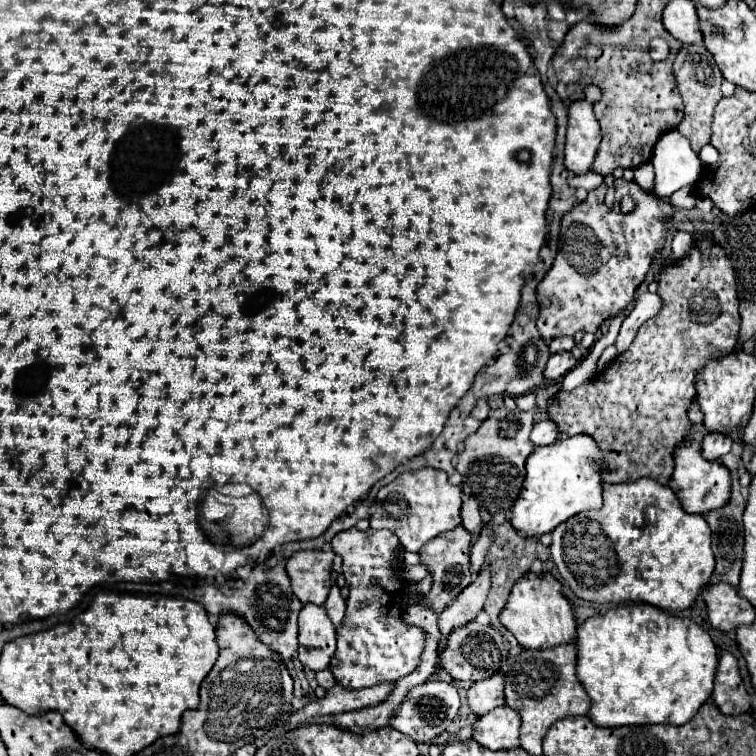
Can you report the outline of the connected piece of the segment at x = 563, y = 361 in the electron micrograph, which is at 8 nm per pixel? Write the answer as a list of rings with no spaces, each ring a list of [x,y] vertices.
[[[559,352],[559,354],[551,354],[543,374],[547,380],[557,380],[557,378],[563,378],[575,366],[577,366],[577,360],[571,356],[571,352]]]

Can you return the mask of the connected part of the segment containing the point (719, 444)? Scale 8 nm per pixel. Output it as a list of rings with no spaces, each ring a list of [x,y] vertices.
[[[711,432],[703,438],[701,454],[705,460],[719,460],[723,454],[727,454],[731,450],[731,444],[733,444],[733,440],[727,434]]]

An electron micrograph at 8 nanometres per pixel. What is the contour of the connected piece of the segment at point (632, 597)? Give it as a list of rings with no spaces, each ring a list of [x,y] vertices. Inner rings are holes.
[[[651,478],[605,484],[601,510],[589,510],[569,518],[551,536],[551,558],[561,578],[575,596],[595,604],[647,602],[661,610],[681,612],[709,584],[715,568],[711,532],[705,518],[701,514],[687,514],[675,492]],[[641,508],[643,528],[633,522],[641,514]]]

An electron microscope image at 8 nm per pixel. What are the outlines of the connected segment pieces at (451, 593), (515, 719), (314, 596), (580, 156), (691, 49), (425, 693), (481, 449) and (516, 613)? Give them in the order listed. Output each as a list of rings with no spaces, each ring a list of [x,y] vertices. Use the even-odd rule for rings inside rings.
[[[457,526],[449,532],[443,532],[441,536],[431,538],[421,550],[421,560],[425,566],[429,566],[431,576],[433,576],[433,588],[431,592],[425,596],[425,602],[431,608],[437,608],[437,612],[443,612],[443,608],[465,588],[473,582],[471,576],[471,562],[469,562],[469,554],[471,554],[471,544],[473,544],[473,534],[469,530],[465,530],[463,526]]]
[[[501,706],[475,722],[473,740],[489,750],[517,748],[519,746],[521,714],[509,706]]]
[[[299,550],[287,560],[287,574],[293,584],[295,596],[305,604],[323,604],[331,588],[331,566],[335,552]]]
[[[581,100],[569,106],[569,128],[565,142],[565,166],[573,174],[589,172],[601,144],[599,122],[593,116],[591,102]]]
[[[683,44],[681,50],[675,56],[673,62],[673,74],[675,74],[675,84],[681,92],[683,104],[685,104],[685,118],[683,122],[677,126],[677,130],[691,142],[693,152],[699,154],[699,150],[709,144],[711,140],[711,122],[713,122],[713,108],[717,106],[717,102],[721,100],[721,82],[723,76],[713,60],[713,56],[709,56],[709,50],[701,44]]]
[[[429,680],[421,686],[413,688],[413,692],[409,692],[399,714],[393,718],[393,728],[407,734],[415,742],[429,742],[431,738],[435,738],[447,730],[447,726],[453,722],[453,718],[459,712],[459,704],[461,704],[461,696],[459,696],[455,684]]]
[[[493,410],[479,430],[465,440],[465,450],[457,456],[457,472],[463,476],[463,494],[475,498],[479,506],[485,508],[491,516],[497,512],[509,514],[515,500],[519,498],[525,480],[525,460],[535,450],[533,442],[529,440],[533,416],[533,412],[521,410]]]
[[[527,572],[521,580],[517,580],[499,620],[517,638],[517,642],[529,650],[549,650],[553,646],[571,644],[577,640],[573,608],[561,594],[561,584],[551,576],[537,576]]]

